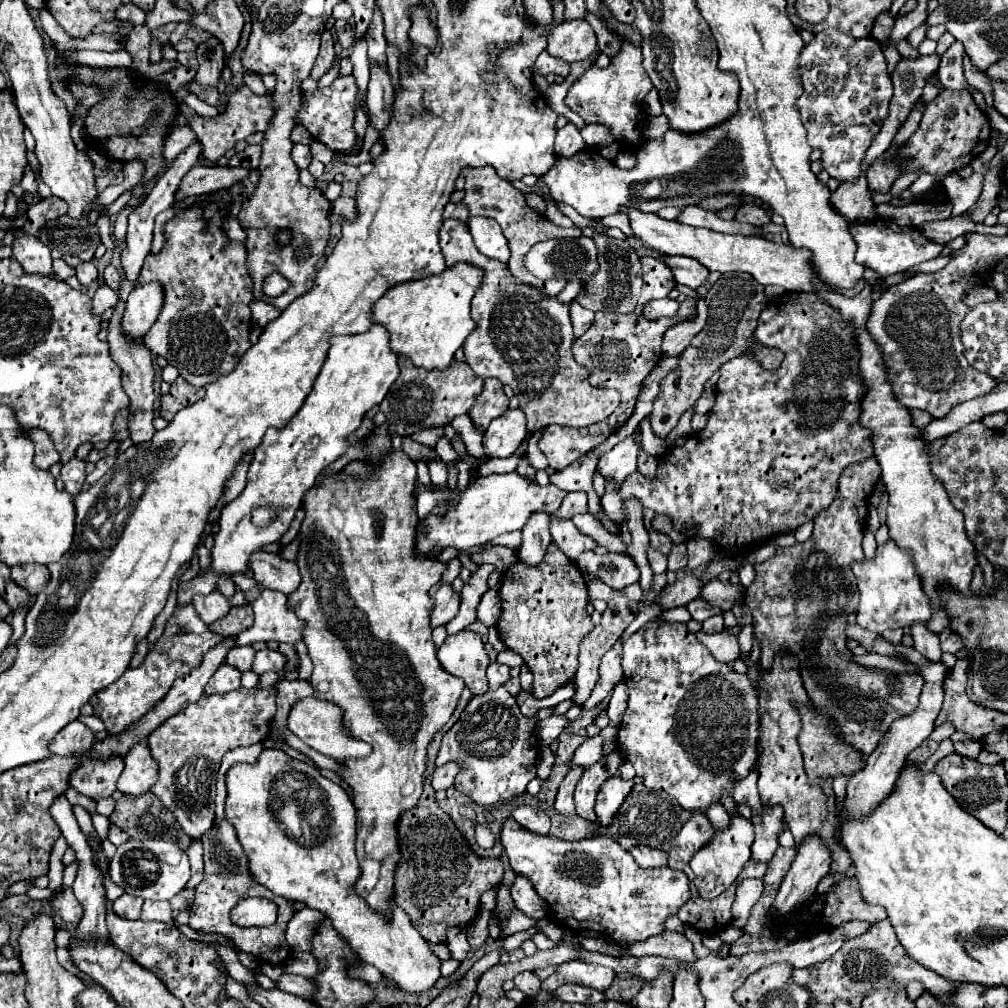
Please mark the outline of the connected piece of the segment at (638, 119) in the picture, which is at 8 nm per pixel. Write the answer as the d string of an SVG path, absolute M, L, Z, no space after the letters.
M621 39L621 51L611 59L607 69L591 67L585 71L569 89L565 105L581 115L585 123L605 125L611 131L613 143L623 149L639 149L647 139L643 139L641 127L647 125L647 115L643 113L643 99L653 89L649 75L641 65L641 49L633 43Z

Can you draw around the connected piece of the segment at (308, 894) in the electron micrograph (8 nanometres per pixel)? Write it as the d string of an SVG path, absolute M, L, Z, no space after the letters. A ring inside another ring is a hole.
M263 749L263 753L259 755L259 759L257 759L253 765L249 765L249 763L235 763L235 765L227 771L225 817L227 817L227 821L229 821L229 823L235 827L235 831L237 831L237 837L239 837L243 849L245 849L245 855L249 857L251 875L253 875L253 879L255 879L257 883L261 883L263 887L271 889L271 891L273 891L275 895L279 895L279 897L287 897L287 899L301 901L301 903L305 903L307 907L317 909L317 911L321 911L325 917L329 917L329 919L333 921L335 929L339 931L339 935L341 935L343 939L349 941L351 949L361 957L361 961L365 961L365 963L377 967L377 969L381 971L381 975L383 975L387 981L395 983L395 987L399 987L403 993L423 993L423 991L429 991L429 989L439 981L439 977L441 977L441 971L439 971L439 969L441 969L441 959L429 949L427 941L425 941L425 939L419 935L419 931L411 925L411 919L407 919L407 913L405 913L401 907L397 907L397 905L393 903L393 907L391 907L391 909L393 909L393 919L387 923L387 919L385 919L383 915L375 915L375 911L373 911L371 907L367 907L367 903L365 903L359 895L355 895L353 885L355 885L355 881L357 881L357 877L359 877L359 873L361 873L361 871L359 871L357 857L355 857L355 847L353 847L353 845L355 845L355 831L357 831L355 807L353 807L349 795L345 793L345 789L343 789L341 785L337 785L337 783L325 779L317 767L313 767L313 765L309 765L309 763L305 763L305 761L299 761L299 759L291 759L291 757L289 757L287 753L283 753L281 749ZM313 805L321 805L323 811L311 811Z

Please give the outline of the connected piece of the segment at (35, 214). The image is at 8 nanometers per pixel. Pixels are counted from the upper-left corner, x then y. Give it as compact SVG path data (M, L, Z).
M57 197L41 199L35 207L31 207L31 209L27 211L29 219L27 219L27 223L23 225L23 231L25 231L25 233L31 233L31 235L37 235L39 227L41 227L45 221L61 217L63 213L67 213L67 209L69 209L67 203L63 203L63 201L57 199Z

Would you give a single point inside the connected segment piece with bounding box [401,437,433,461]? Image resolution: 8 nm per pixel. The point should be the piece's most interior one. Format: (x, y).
(414, 450)

